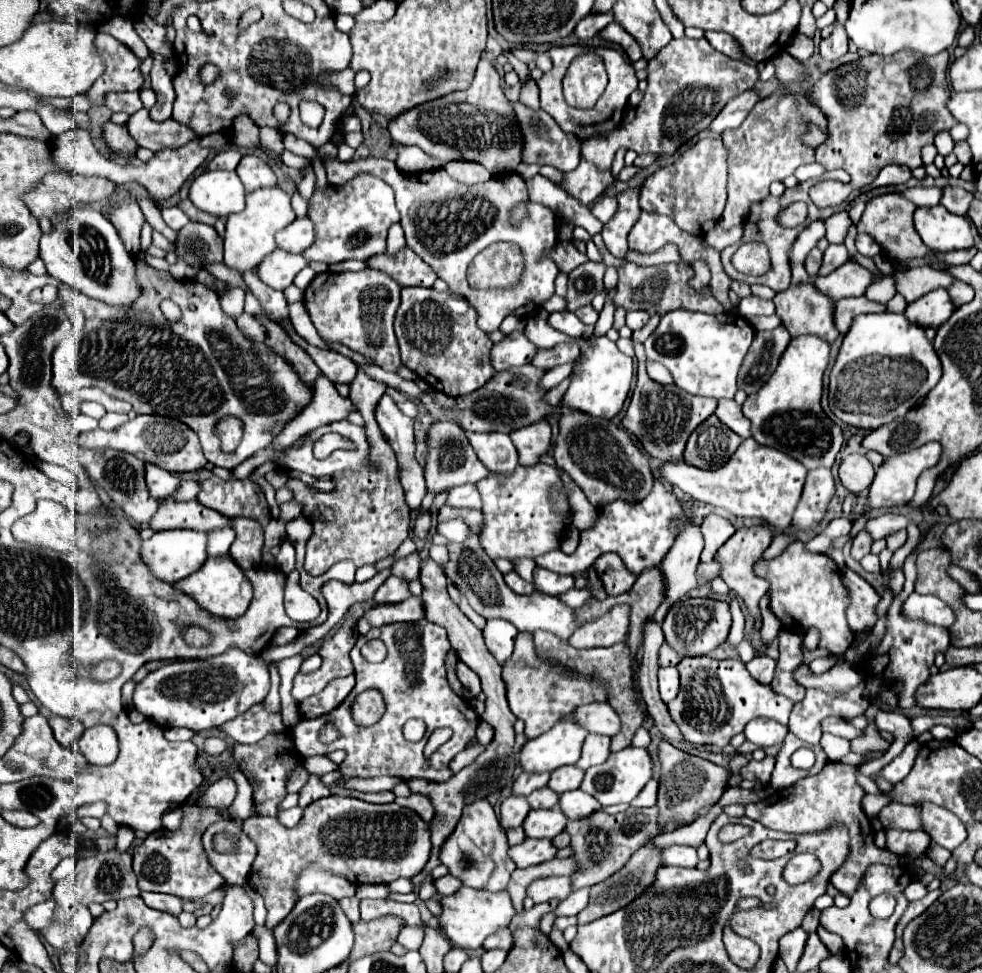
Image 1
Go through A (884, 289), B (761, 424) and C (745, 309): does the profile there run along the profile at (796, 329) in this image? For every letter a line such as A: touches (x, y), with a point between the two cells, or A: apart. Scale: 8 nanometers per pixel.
A: apart
B: touches (813, 334)
C: touches (774, 305)

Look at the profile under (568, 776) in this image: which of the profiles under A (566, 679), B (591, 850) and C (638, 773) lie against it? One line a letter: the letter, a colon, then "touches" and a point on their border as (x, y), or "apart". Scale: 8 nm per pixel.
A: apart
B: apart
C: touches (582, 779)

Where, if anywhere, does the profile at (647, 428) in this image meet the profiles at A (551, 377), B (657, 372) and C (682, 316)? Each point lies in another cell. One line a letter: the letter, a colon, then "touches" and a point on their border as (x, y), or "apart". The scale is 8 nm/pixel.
A: apart
B: touches (656, 381)
C: touches (693, 394)

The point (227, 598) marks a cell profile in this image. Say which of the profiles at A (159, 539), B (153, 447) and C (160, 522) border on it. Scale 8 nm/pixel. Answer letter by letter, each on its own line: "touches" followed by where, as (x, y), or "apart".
A: touches (193, 572)
B: apart
C: apart

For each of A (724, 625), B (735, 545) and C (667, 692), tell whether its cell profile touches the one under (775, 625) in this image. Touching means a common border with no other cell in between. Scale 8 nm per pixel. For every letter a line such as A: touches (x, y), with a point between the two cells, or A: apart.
A: apart
B: touches (758, 605)
C: apart

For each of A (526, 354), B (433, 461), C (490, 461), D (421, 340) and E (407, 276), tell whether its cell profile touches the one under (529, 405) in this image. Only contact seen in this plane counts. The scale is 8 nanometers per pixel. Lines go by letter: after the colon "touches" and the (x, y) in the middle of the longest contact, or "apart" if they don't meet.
A: touches (513, 367)
B: touches (453, 421)
C: touches (487, 431)
D: touches (476, 389)
E: apart

